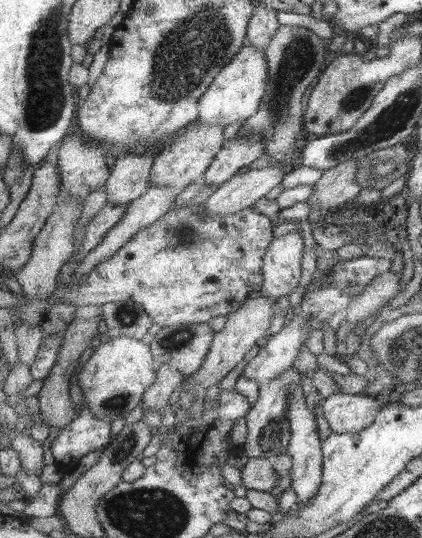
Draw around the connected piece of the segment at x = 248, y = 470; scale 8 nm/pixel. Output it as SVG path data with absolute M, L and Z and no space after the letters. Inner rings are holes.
M249 457L248 462L240 470L241 481L247 490L269 492L279 483L279 474L267 458Z

